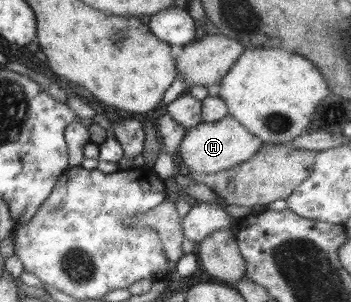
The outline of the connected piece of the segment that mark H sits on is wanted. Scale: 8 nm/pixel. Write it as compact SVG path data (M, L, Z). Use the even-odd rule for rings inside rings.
M228 116L220 122L204 122L188 129L179 147L178 159L184 161L185 168L196 174L216 174L220 170L228 170L254 157L264 142L246 130L238 120Z

